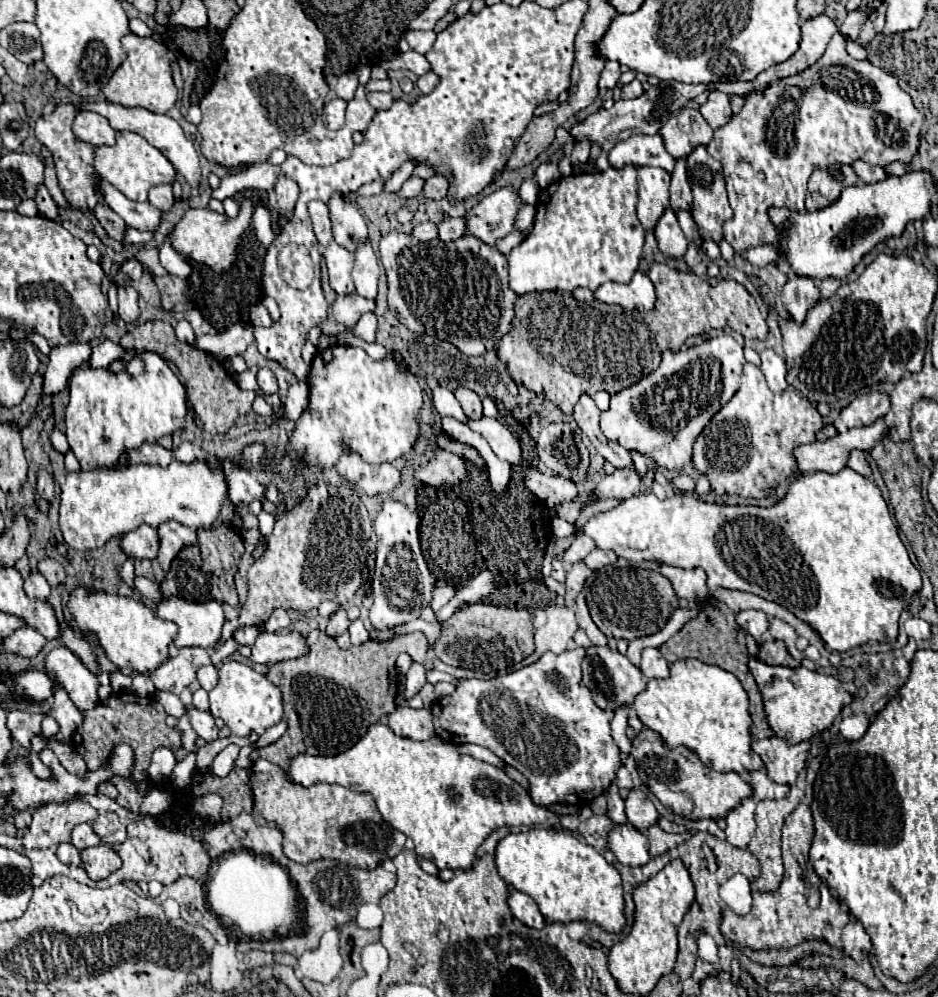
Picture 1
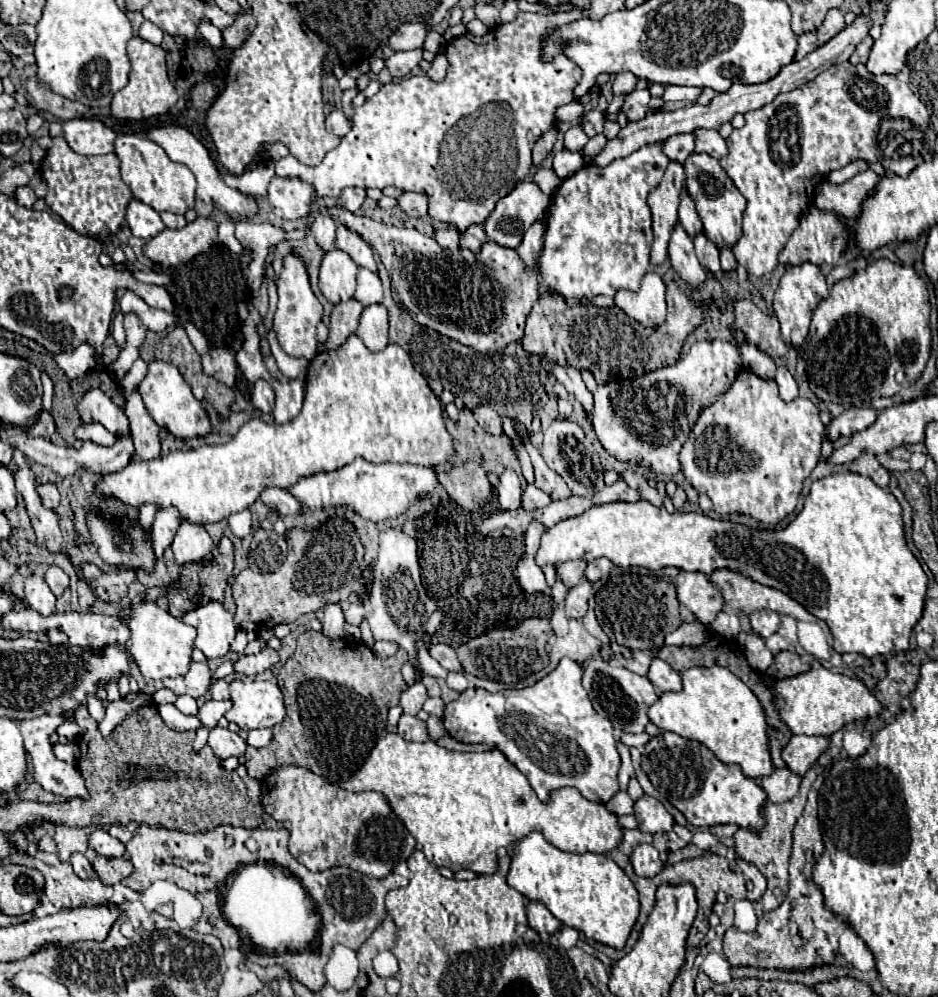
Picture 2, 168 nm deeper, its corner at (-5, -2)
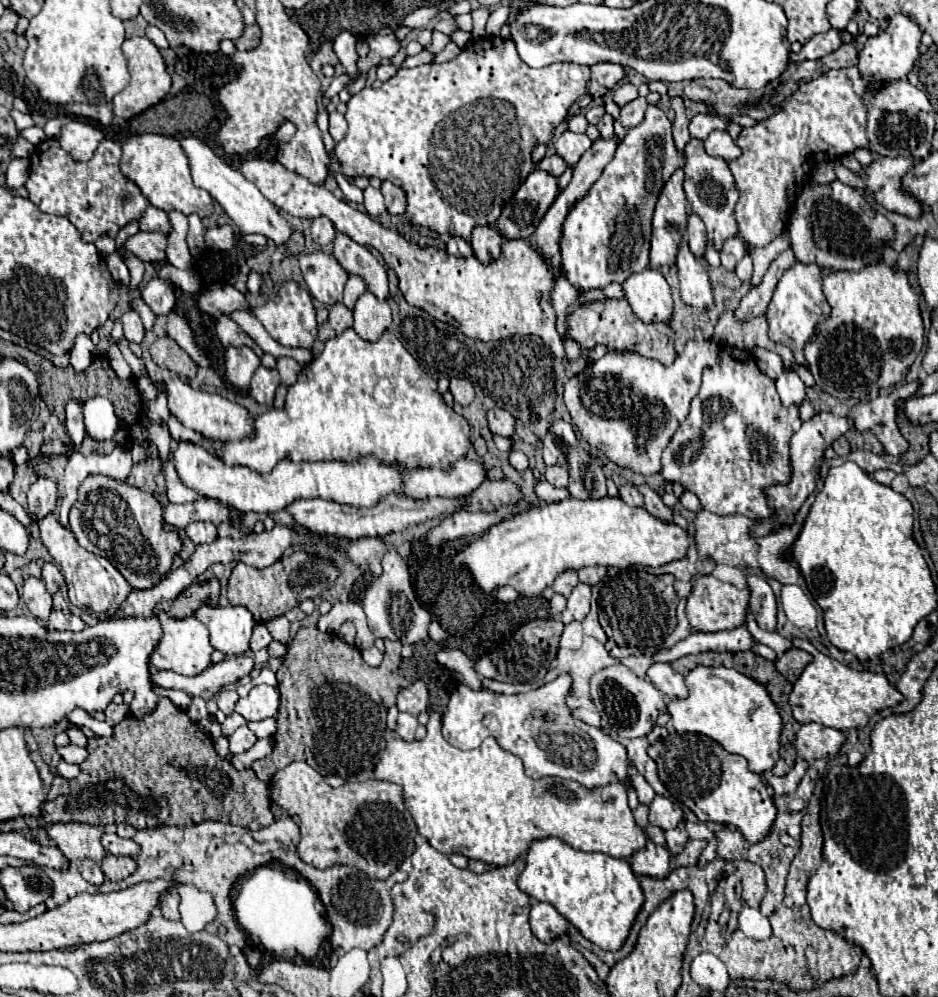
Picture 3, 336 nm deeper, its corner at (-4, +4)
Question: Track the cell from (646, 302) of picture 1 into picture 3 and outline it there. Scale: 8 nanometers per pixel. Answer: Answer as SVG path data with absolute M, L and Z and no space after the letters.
M654 268L632 274L624 284L626 300L642 322L670 322L674 314L672 290Z

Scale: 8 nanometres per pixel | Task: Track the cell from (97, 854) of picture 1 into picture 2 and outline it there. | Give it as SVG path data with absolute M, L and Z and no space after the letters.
M97 856L93 862L93 870L97 872L99 880L107 886L113 886L127 878L133 872L133 866L127 858L107 858L107 856Z

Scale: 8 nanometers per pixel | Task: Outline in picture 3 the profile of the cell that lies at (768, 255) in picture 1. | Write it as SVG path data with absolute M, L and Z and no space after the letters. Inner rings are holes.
M840 180L834 182L836 184L826 186L814 184L810 190L802 192L794 210L794 218L788 226L790 244L798 262L802 264L816 262L820 268L856 272L882 260L886 244L894 240L894 226L886 216L876 212L858 190L842 184ZM812 222L816 222L816 240Z

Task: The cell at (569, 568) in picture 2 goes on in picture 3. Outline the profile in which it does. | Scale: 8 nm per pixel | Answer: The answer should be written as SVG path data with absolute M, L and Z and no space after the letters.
M566 570L566 572L562 572L556 580L554 580L554 586L552 586L552 590L556 592L556 594L562 594L562 596L570 596L570 592L572 592L572 588L578 584L578 574L576 574L576 570Z

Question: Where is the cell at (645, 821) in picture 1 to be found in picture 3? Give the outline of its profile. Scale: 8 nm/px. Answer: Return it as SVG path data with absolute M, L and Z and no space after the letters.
M656 796L654 802L650 804L650 824L652 826L670 830L670 828L676 828L682 820L684 820L684 812L680 810L680 806L670 802L668 798Z

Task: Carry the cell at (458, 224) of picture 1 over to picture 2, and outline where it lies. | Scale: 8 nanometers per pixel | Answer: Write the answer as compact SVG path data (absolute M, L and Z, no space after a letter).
M481 224L469 226L469 228L467 228L465 232L461 232L461 236L459 236L461 248L467 248L467 250L471 250L471 252L475 252L475 254L479 252L479 248L481 248L483 242L487 242L487 236L485 236Z

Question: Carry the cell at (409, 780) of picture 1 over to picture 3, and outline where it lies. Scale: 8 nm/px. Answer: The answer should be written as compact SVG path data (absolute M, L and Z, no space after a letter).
M430 712L430 722L428 722L426 728L428 728L428 734L420 742L416 742L416 740L414 742L404 742L402 738L396 738L396 740L388 742L384 752L378 758L376 768L374 768L374 778L388 780L388 782L400 784L404 788L404 802L406 802L406 808L410 810L410 814L412 814L412 818L414 818L414 822L418 826L418 834L422 834L440 852L446 852L446 854L460 852L460 854L464 854L464 856L468 856L472 860L482 860L482 862L486 862L490 866L506 866L506 864L512 864L518 856L524 856L534 840L542 840L542 838L550 838L550 836L564 840L566 844L570 844L576 850L582 850L582 852L604 852L604 854L614 856L614 858L630 858L634 852L642 850L650 842L650 838L646 836L644 828L640 828L636 824L634 816L632 816L632 810L630 810L628 798L626 798L626 786L622 786L622 784L608 784L608 786L602 786L602 788L588 790L588 788L584 788L582 784L578 784L574 780L564 780L564 778L554 778L554 776L552 778L538 778L538 780L534 780L534 778L524 774L524 768L522 768L522 762L518 760L518 756L502 750L494 738L486 738L480 744L480 748L474 748L474 750L454 748L440 734L440 714L438 712Z

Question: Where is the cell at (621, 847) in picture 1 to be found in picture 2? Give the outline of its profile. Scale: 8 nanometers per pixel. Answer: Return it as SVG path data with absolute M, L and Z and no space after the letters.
M639 844L631 852L631 864L635 868L637 876L651 878L657 872L661 872L663 862L659 858L659 852L653 848L653 844Z

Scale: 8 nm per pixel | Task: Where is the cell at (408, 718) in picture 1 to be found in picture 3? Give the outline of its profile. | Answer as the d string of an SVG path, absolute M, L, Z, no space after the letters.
M400 712L398 716L398 728L396 728L396 734L406 740L406 742L412 742L414 740L414 732L418 728L418 720L406 712Z

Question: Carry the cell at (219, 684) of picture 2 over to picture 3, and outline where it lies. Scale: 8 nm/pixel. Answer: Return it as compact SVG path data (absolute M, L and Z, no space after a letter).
M224 688L222 692L218 692L218 696L216 696L216 700L218 700L218 708L226 714L226 716L230 716L232 712L234 712L234 706L236 706L236 702L238 702L238 692L234 690L234 688Z

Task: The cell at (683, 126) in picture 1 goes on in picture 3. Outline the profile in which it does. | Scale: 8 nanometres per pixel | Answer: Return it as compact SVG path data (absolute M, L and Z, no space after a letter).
M714 130L710 132L710 136L704 140L704 146L706 146L706 152L710 156L718 156L718 158L724 158L726 162L732 162L736 160L742 150L738 148L738 144L730 138L728 132L722 132L722 130Z

